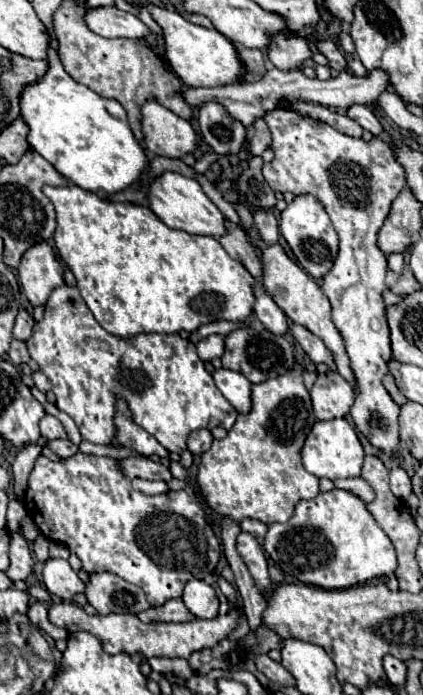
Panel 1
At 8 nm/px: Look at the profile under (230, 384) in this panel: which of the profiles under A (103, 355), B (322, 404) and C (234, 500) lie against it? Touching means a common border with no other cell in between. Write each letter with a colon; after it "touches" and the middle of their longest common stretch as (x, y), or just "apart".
A: touches (224, 396)
B: apart
C: touches (250, 401)

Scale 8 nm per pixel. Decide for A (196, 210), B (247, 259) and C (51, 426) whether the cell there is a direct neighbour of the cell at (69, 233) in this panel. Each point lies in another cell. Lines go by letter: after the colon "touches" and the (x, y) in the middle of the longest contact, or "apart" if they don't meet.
A: touches (179, 228)
B: touches (237, 260)
C: apart

